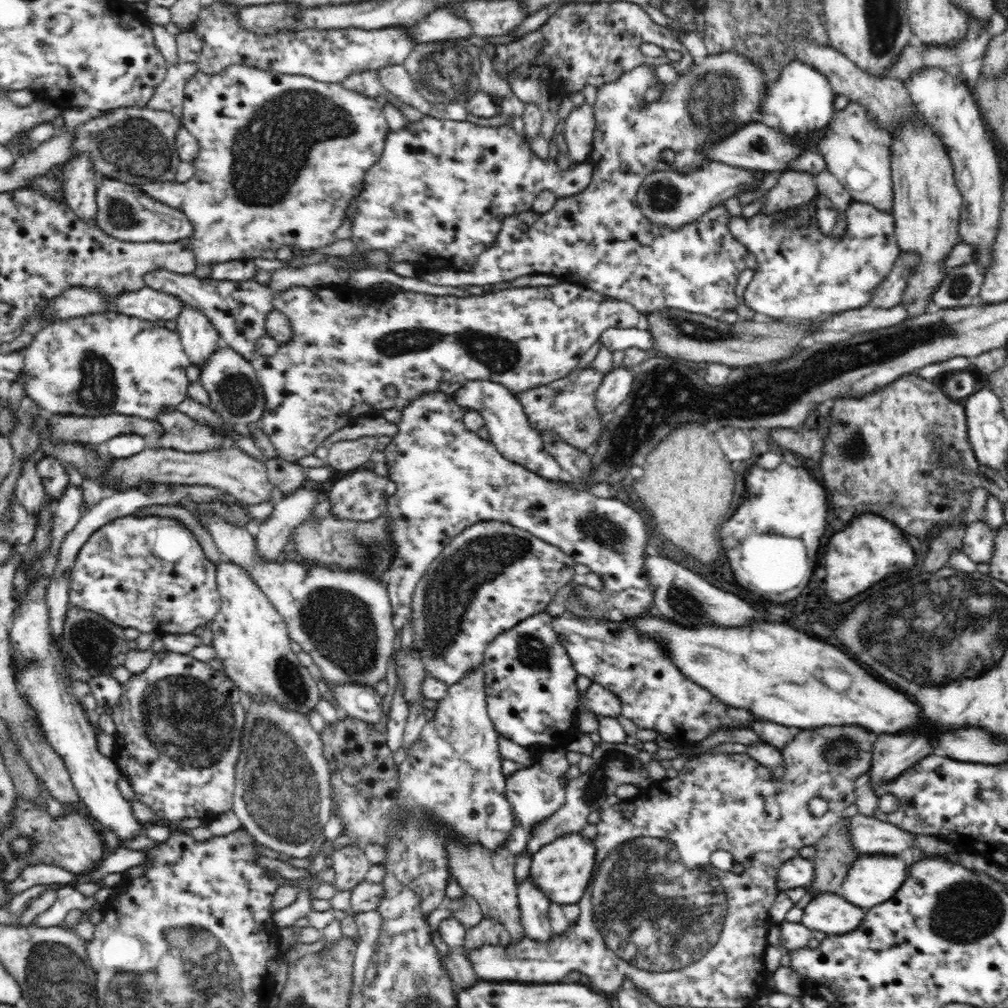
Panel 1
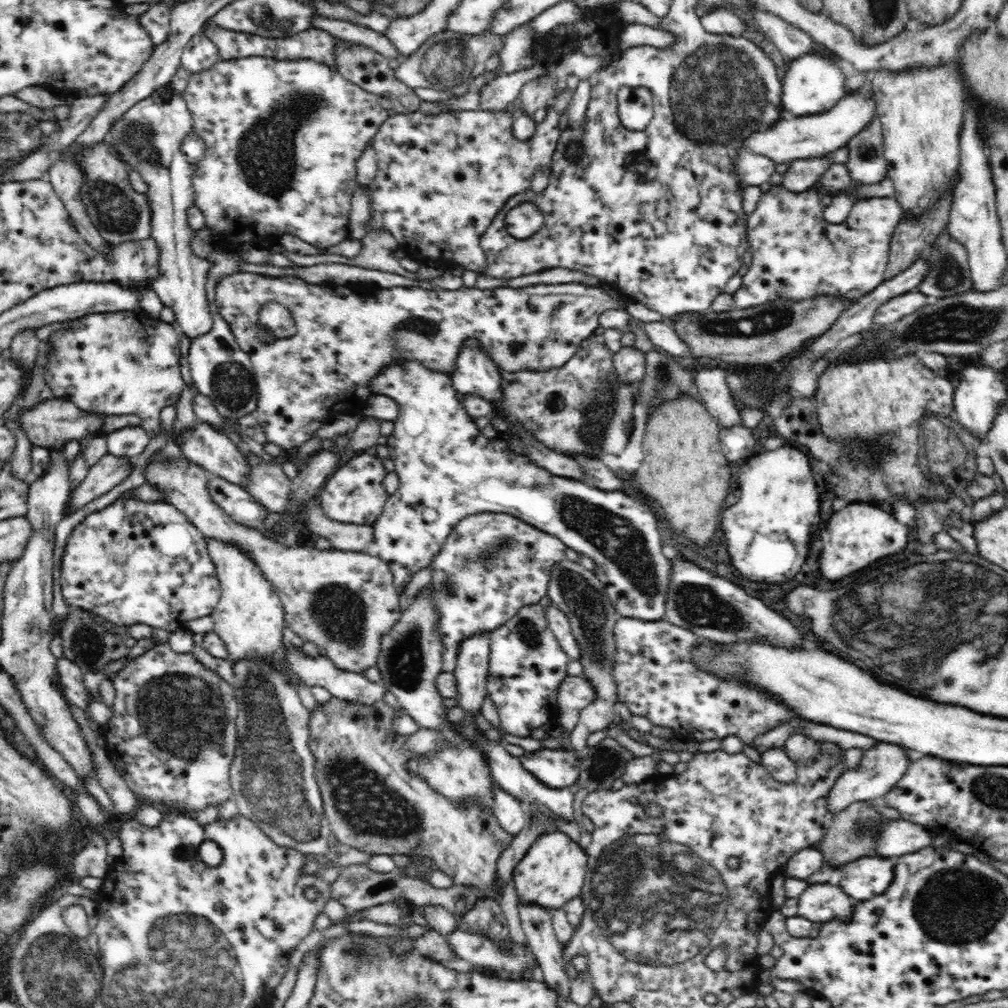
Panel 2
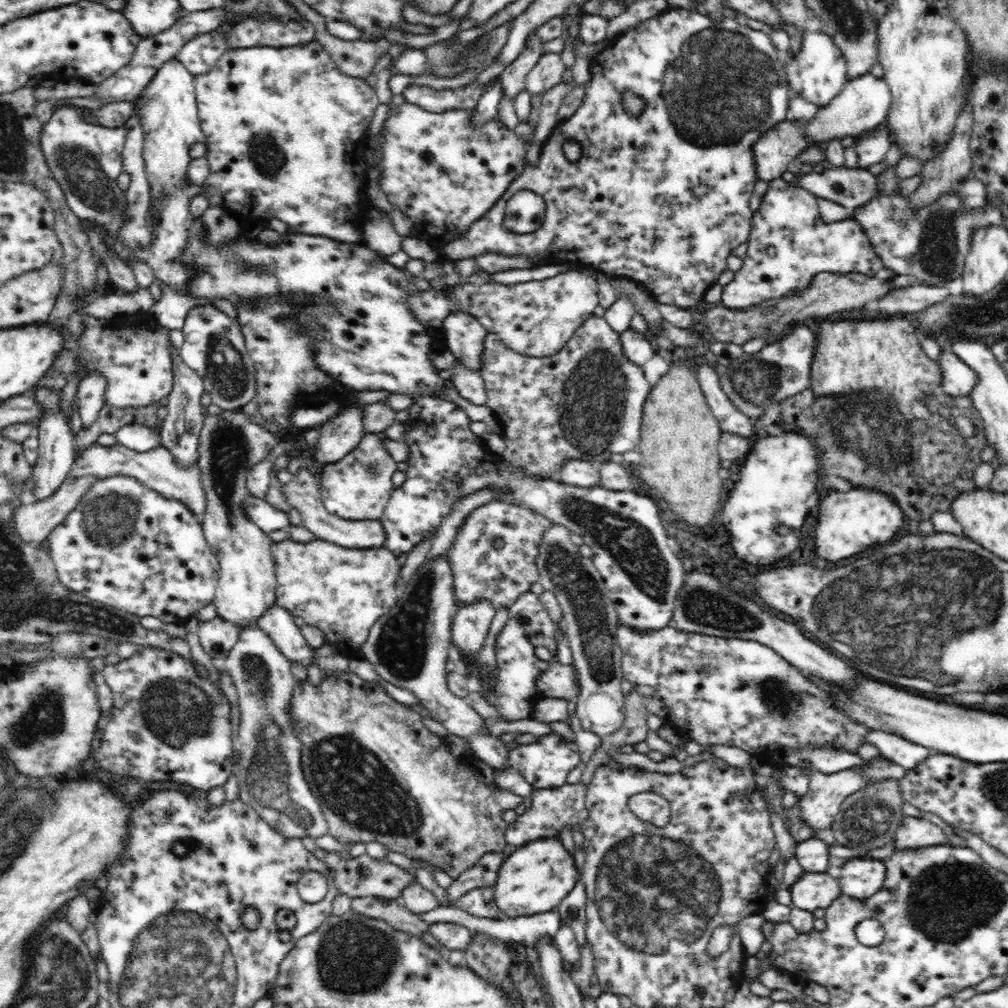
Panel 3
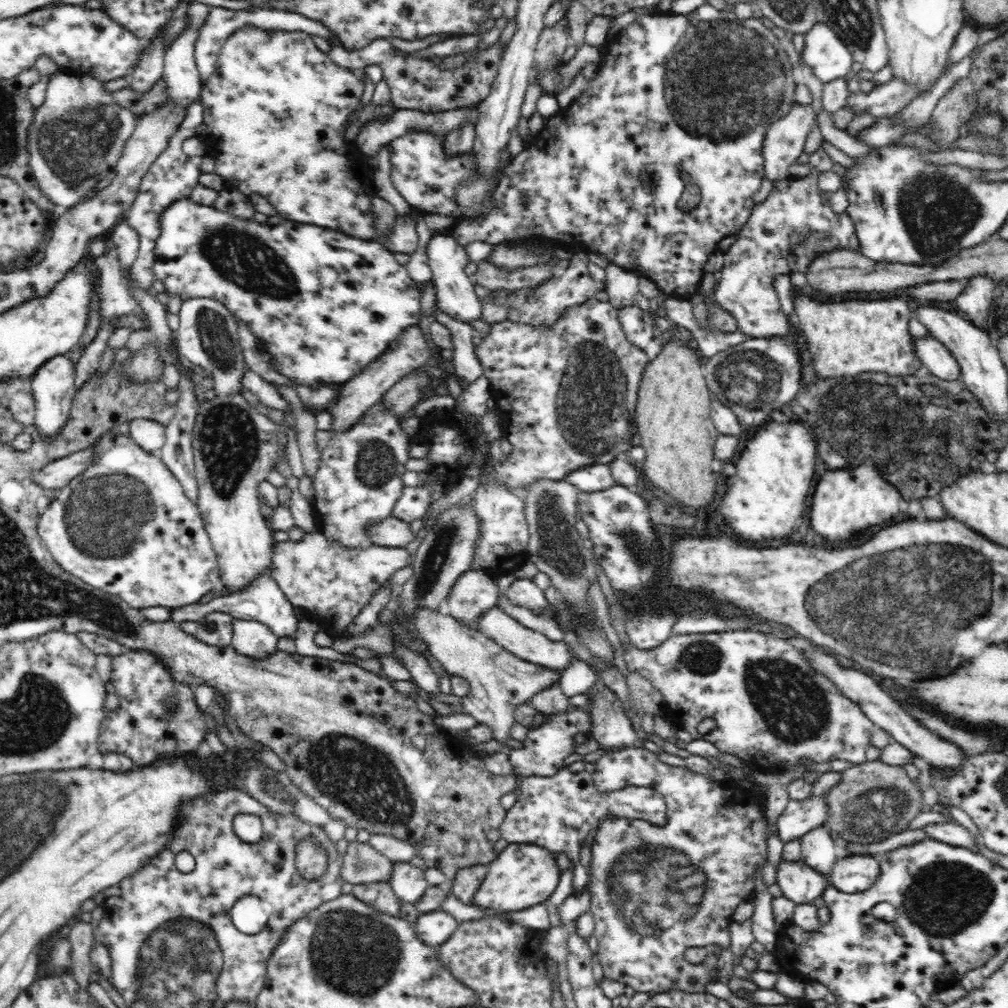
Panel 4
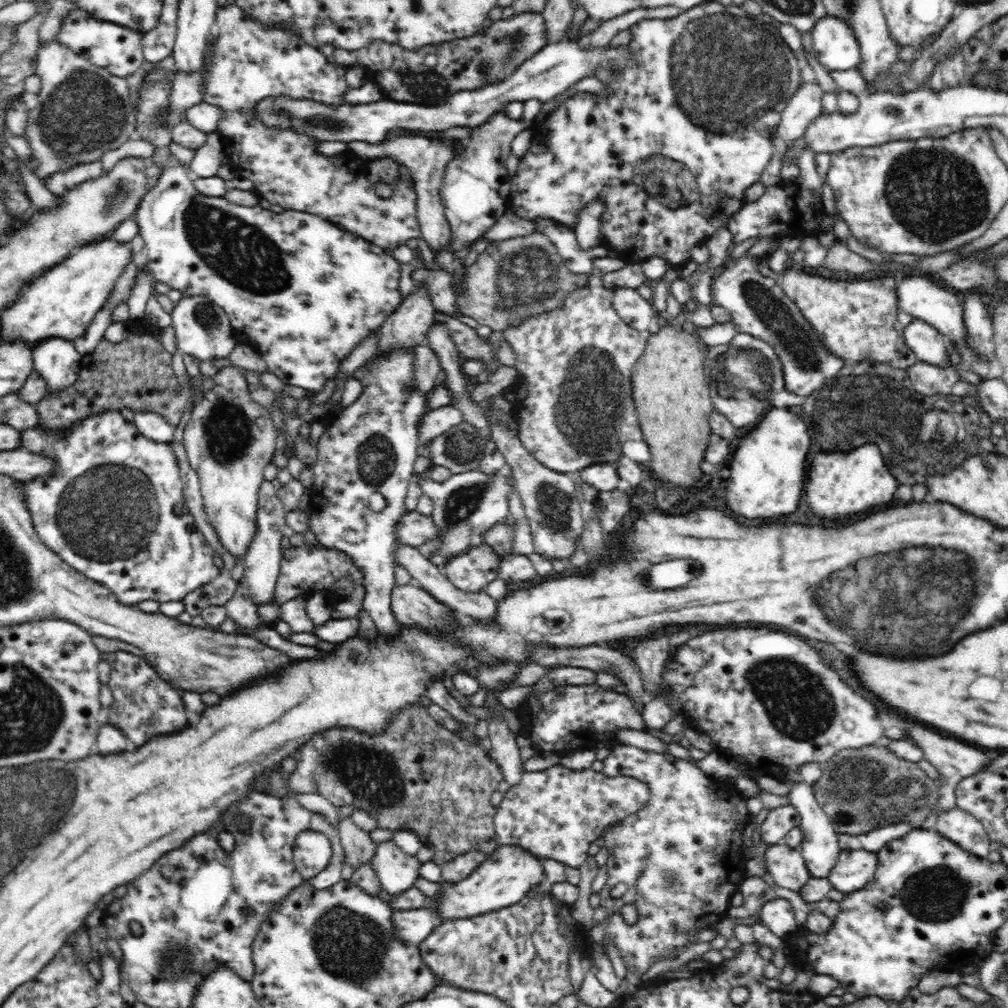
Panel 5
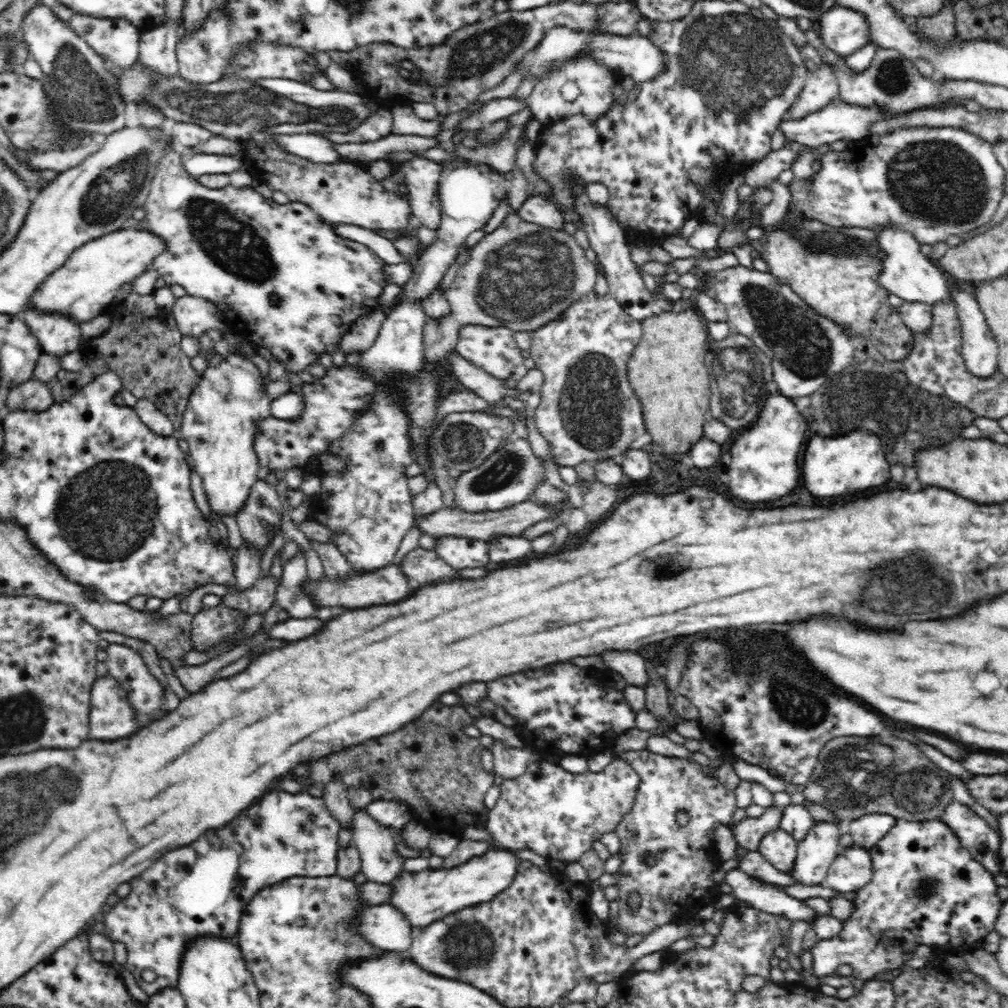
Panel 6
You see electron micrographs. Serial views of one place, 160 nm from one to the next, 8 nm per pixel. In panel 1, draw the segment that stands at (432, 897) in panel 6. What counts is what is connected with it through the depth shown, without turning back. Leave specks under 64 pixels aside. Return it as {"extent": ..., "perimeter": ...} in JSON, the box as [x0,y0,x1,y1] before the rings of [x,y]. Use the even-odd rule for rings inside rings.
{"extent":[529,833,596,905],"perimeter":[[[569,833],[557,837],[551,844],[546,844],[536,852],[531,861],[529,877],[540,888],[550,902],[564,905],[577,904],[584,896],[587,884],[591,883],[595,868],[596,846],[593,840],[584,838],[580,833]]]}

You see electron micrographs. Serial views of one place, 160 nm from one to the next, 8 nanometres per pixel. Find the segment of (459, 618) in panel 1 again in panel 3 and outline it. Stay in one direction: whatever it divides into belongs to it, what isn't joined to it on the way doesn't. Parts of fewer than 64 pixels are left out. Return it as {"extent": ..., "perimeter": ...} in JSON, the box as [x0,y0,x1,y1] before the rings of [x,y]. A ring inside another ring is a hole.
{"extent":[447,499,544,610],"perimeter":[[[496,499],[473,510],[462,523],[447,553],[457,604],[472,604],[485,598],[495,610],[509,609],[519,596],[530,591],[532,584],[539,582],[536,556],[542,534],[544,525],[540,524],[535,512],[518,503]],[[496,538],[504,540],[501,548],[494,547]]]}

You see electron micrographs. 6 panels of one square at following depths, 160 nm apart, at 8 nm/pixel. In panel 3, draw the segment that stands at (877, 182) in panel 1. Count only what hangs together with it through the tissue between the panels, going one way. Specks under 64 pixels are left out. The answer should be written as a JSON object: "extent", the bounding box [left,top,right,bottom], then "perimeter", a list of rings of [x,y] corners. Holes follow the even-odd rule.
{"extent":[856,129,890,168],"perimeter":[[[872,129],[869,133],[857,140],[856,154],[858,155],[857,168],[870,168],[872,164],[882,162],[890,148],[890,134],[888,130]]]}

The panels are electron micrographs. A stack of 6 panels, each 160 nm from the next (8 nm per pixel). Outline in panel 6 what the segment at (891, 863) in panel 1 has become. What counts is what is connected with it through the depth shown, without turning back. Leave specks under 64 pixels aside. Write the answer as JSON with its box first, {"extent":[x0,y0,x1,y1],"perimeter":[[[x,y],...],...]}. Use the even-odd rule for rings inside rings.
{"extent":[821,846,873,893],"perimeter":[[[852,846],[841,849],[821,882],[839,893],[854,892],[865,887],[873,875],[872,857],[866,849]]]}

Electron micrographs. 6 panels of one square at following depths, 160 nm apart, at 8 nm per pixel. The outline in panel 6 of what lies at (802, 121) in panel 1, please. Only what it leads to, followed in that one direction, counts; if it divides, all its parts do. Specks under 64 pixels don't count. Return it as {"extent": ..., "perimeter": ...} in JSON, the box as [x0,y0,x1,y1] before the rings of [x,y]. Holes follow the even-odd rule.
{"extent":[819,5,870,57],"perimeter":[[[836,5],[819,18],[819,37],[839,57],[847,57],[870,40],[868,21],[863,14]]]}

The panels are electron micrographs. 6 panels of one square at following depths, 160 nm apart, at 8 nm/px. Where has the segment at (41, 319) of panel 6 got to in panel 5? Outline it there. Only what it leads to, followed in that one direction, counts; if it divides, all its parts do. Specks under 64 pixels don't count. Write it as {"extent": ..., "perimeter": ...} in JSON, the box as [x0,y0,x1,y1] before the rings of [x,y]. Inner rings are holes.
{"extent":[32,338,82,393],"perimeter":[[[52,338],[32,347],[34,371],[47,382],[47,393],[60,392],[72,386],[82,370],[80,355],[73,342]]]}

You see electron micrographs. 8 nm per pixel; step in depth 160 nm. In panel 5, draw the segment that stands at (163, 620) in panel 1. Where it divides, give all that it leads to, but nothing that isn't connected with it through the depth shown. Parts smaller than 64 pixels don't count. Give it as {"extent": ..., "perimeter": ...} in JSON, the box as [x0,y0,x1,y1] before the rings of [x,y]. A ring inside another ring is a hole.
{"extent":[20,410,221,606],"perimeter":[[[118,410],[96,412],[80,421],[64,437],[40,426],[21,433],[22,447],[56,461],[54,474],[30,482],[20,481],[24,485],[26,507],[32,513],[32,523],[42,542],[73,571],[103,584],[125,605],[135,606],[142,600],[180,602],[186,594],[212,583],[221,574],[213,563],[216,551],[197,530],[185,505],[184,482],[171,445],[146,439]]]}

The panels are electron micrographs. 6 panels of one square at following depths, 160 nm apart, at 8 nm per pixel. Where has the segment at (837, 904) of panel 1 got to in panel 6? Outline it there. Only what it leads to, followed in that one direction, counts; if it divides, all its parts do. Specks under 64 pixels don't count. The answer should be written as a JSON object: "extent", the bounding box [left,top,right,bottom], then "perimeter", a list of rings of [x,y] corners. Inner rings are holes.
{"extent":[758,828,798,873],"perimeter":[[[780,828],[761,839],[758,852],[780,872],[790,873],[797,856],[798,841]]]}

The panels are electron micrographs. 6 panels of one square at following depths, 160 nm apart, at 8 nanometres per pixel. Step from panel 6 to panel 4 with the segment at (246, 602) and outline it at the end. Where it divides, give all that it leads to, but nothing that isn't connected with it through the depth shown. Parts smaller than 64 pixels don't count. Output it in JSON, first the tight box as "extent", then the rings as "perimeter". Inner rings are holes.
{"extent":[272,529,412,640],"perimeter":[[[317,529],[306,533],[298,542],[275,542],[272,560],[272,579],[292,606],[311,615],[310,619],[319,623],[319,630],[328,632],[330,640],[334,640],[345,636],[344,630],[396,570],[411,566],[412,556],[404,548],[376,545],[345,547],[330,541]]]}

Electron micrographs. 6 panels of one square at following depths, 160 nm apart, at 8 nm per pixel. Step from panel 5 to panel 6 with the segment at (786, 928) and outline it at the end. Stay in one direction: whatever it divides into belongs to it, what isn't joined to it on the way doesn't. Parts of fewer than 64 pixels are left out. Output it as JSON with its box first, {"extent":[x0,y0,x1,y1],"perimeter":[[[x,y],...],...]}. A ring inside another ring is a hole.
{"extent":[724,867,820,922],"perimeter":[[[739,867],[728,871],[724,881],[732,887],[736,900],[744,901],[766,914],[782,917],[790,922],[810,922],[820,918],[805,905],[804,900],[794,899],[783,891],[781,888],[784,886],[754,878]]]}

